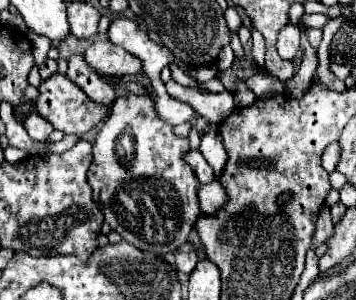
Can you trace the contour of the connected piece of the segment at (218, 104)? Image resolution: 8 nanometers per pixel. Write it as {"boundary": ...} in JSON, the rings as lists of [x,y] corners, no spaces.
{"boundary":[[[168,81],[166,89],[168,89],[168,93],[172,97],[176,97],[178,101],[188,103],[190,107],[194,107],[194,111],[198,115],[202,115],[208,121],[222,121],[234,109],[234,95],[232,95],[232,91],[206,93],[206,91],[200,91],[200,89],[182,87],[176,81]]]}

